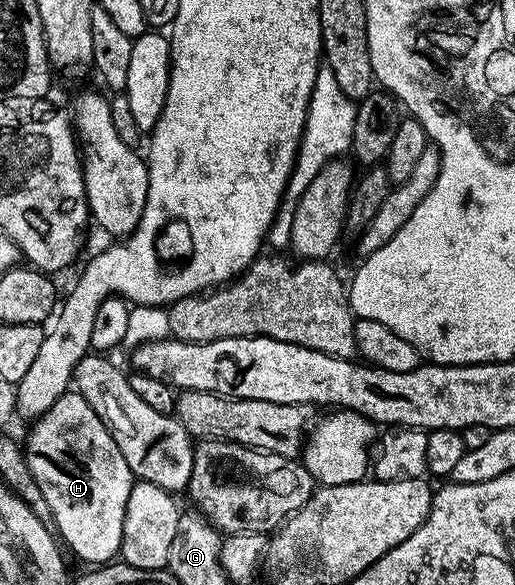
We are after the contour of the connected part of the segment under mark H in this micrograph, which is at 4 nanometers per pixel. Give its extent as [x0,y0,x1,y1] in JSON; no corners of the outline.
[23,391,134,533]

